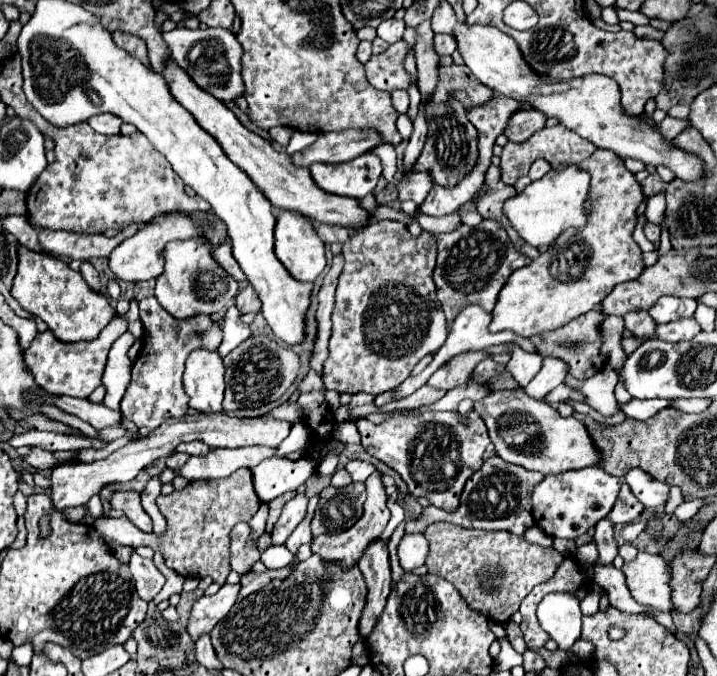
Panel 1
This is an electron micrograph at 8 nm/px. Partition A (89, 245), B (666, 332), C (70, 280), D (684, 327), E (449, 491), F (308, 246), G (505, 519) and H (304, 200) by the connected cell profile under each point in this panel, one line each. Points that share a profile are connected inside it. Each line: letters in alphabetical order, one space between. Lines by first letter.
A
B D
C
E
F
G
H

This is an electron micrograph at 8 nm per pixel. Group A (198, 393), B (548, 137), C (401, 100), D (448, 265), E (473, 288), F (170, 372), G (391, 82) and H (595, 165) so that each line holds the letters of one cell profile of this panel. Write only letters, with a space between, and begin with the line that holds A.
A
B
C
D E
F
G
H

